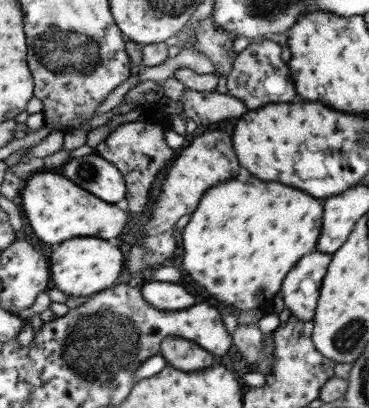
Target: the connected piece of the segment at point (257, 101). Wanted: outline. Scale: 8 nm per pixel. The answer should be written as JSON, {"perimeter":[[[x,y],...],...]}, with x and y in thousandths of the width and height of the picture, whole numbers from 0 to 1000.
{"perimeter":[[[729,98],[702,100],[691,108],[672,110],[656,120],[640,140],[631,142],[629,164],[618,186],[612,186],[612,221],[621,235],[650,245],[669,270],[686,270],[710,262],[715,252],[802,252],[808,230],[797,228],[791,199],[780,176],[778,157],[759,142],[762,115],[753,105]]]}

